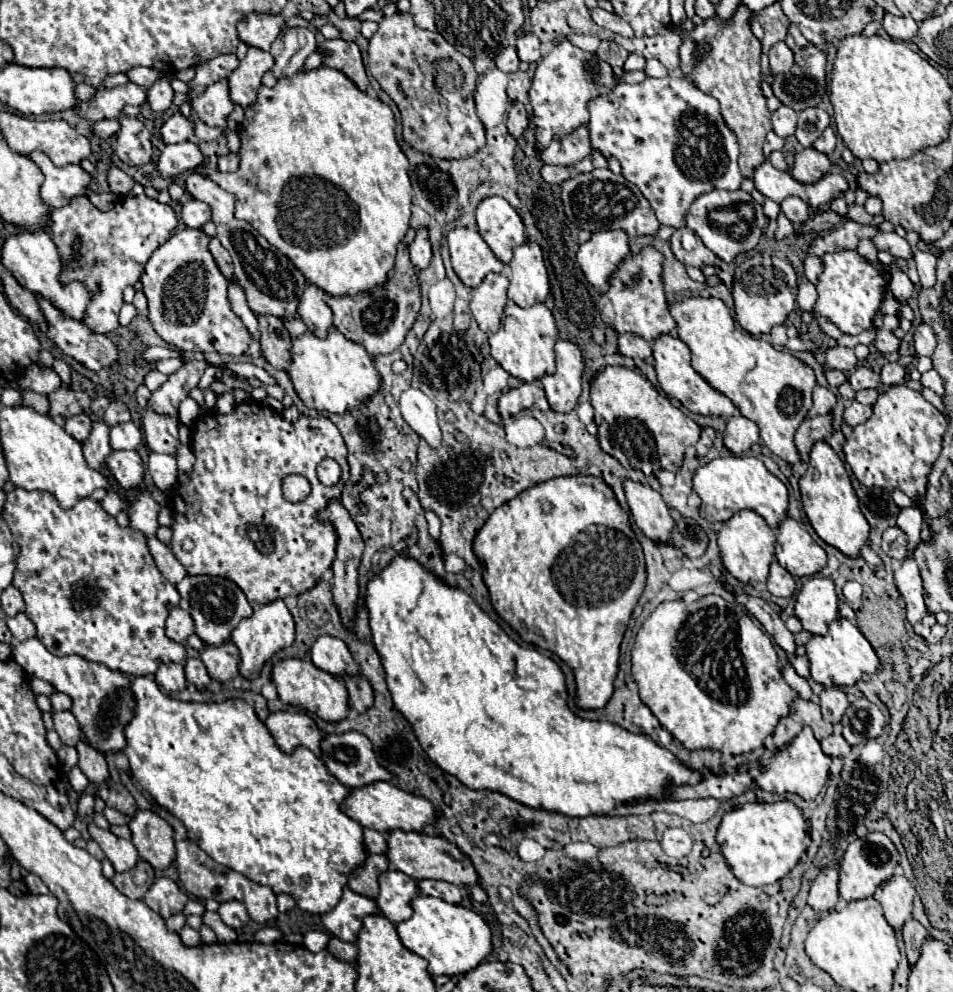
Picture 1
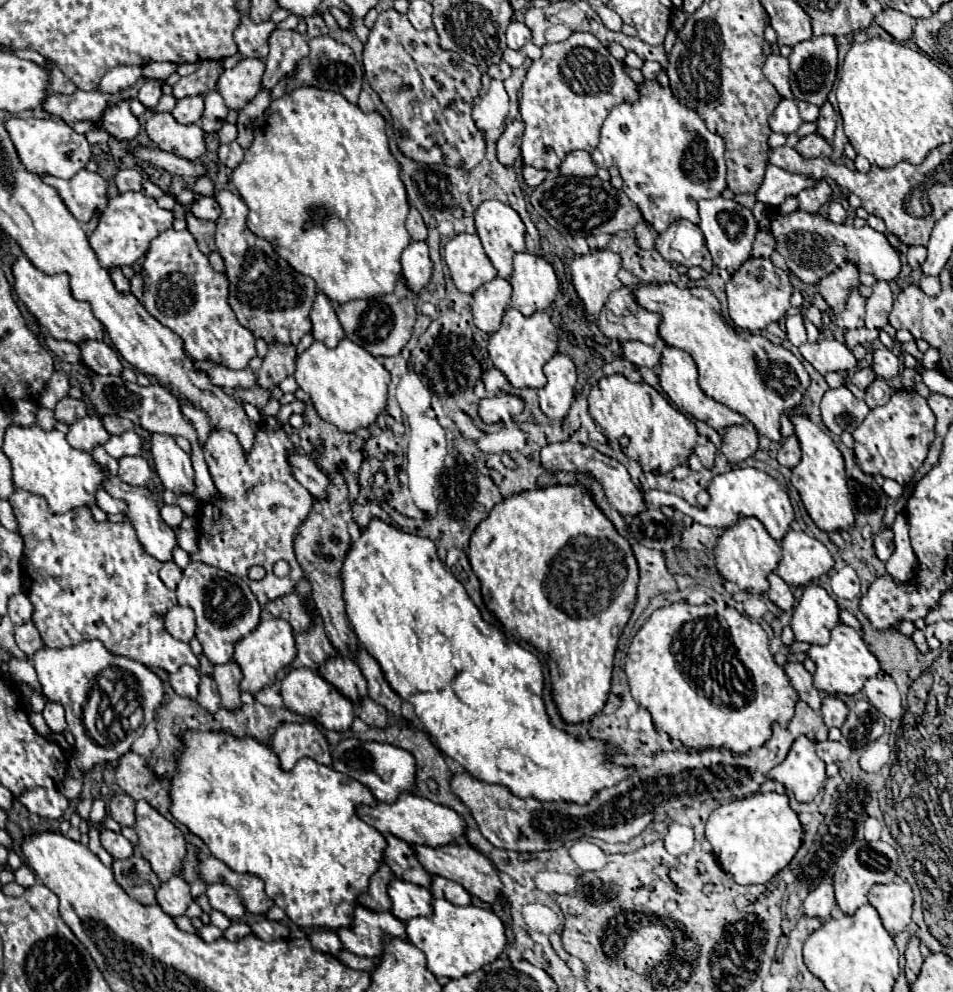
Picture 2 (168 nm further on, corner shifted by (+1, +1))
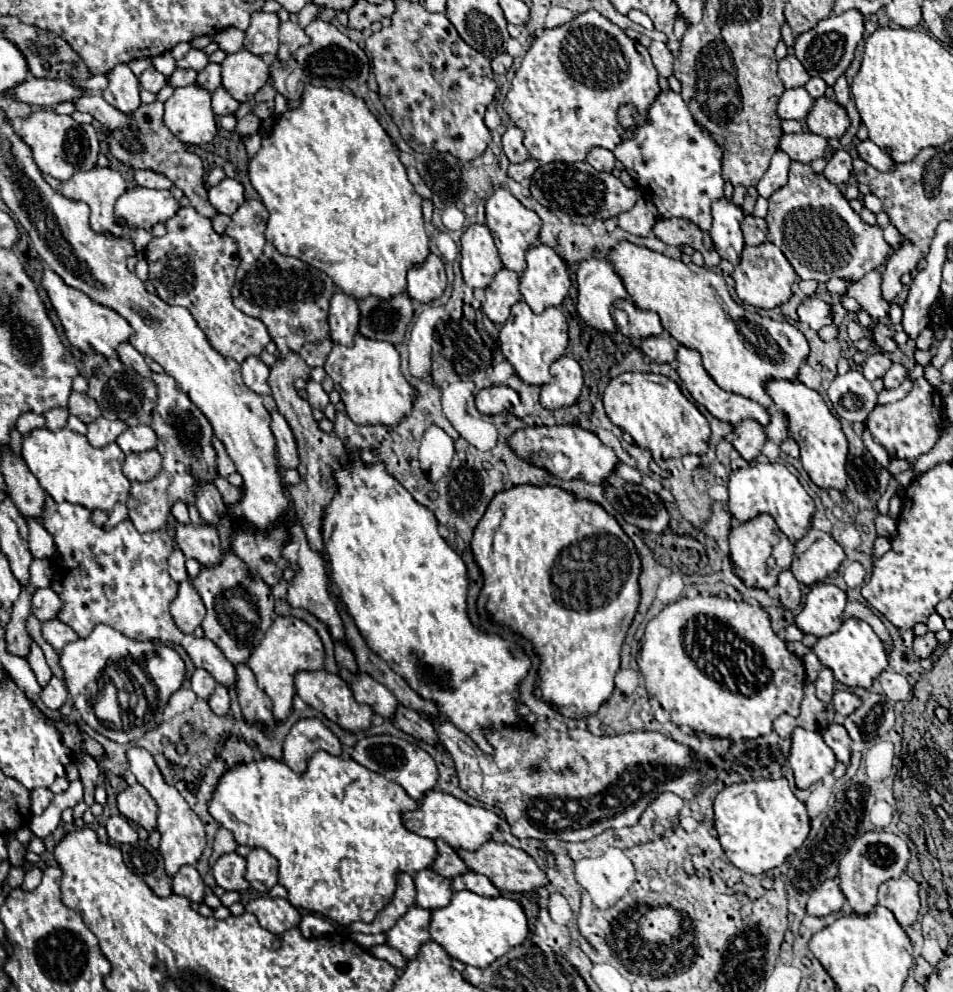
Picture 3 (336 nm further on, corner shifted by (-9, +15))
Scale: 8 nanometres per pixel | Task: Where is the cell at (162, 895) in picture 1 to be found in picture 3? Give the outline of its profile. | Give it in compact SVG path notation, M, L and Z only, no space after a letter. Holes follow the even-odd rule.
M191 865L183 867L175 877L173 877L173 893L187 897L193 903L203 903L205 899L205 883L199 871Z

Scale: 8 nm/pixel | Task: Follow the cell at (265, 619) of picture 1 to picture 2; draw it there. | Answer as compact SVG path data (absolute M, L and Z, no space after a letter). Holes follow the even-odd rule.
M279 617L261 621L255 631L251 631L249 635L245 635L243 639L239 639L235 643L233 659L239 663L239 667L243 671L241 691L255 695L263 687L271 685L277 679L277 673L283 671L295 659L295 655L297 655L297 647L295 647L295 637L293 637L291 625Z

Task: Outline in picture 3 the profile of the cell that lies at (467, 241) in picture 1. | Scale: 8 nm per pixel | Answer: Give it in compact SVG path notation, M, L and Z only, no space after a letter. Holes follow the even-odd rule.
M471 225L461 235L461 273L471 289L485 289L503 267L487 225Z

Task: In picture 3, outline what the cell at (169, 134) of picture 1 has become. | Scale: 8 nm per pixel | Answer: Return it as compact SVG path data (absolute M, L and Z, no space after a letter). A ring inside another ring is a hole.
M209 63L197 75L197 85L203 85L207 91L215 91L221 85L221 65L219 63Z

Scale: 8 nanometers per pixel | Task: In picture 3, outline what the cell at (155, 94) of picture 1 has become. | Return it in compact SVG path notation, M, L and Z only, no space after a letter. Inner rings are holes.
M149 67L149 69L145 69L145 71L141 73L139 85L141 85L143 89L151 91L151 93L159 93L159 89L167 85L167 77L161 75L155 67Z

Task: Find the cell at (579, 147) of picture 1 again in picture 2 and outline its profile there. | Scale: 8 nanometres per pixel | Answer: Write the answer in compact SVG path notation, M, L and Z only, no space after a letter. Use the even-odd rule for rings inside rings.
M577 149L577 151L571 151L559 165L559 171L563 175L573 175L573 177L593 177L597 167L591 159L591 155L583 149Z

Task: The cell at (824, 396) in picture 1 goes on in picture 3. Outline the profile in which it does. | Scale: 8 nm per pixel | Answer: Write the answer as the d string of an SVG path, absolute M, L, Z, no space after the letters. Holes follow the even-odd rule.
M771 411L771 423L765 427L767 441L781 443L787 439L787 419L779 411Z

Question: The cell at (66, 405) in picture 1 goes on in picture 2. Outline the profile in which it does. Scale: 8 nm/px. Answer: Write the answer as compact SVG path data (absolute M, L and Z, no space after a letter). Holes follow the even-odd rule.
M63 397L57 407L55 407L55 419L63 421L67 425L75 423L77 419L81 419L83 415L87 415L87 403L83 399L71 399L71 397Z

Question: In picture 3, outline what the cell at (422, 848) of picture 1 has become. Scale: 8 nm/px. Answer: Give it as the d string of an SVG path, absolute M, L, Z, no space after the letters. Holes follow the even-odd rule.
M489 841L487 845L481 845L475 853L471 851L463 851L457 849L459 857L467 863L467 867L475 873L481 873L485 877L491 879L491 883L499 889L499 891L513 891L513 893L529 893L529 891L537 891L539 887L549 885L549 879L545 875L545 871L533 861L533 857L517 847L511 847L507 843L495 843Z

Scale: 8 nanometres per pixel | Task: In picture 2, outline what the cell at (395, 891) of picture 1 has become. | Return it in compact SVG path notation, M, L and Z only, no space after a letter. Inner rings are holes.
M393 879L389 883L389 897L393 903L391 913L399 921L409 921L417 915L429 915L433 903L433 895L429 889L401 879Z

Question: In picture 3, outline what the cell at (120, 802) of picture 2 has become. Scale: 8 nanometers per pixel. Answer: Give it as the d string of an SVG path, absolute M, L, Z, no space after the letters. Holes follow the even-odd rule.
M131 781L129 787L119 793L117 803L119 803L121 815L125 815L127 819L137 821L147 831L155 831L157 829L157 813L159 813L157 803L135 781Z

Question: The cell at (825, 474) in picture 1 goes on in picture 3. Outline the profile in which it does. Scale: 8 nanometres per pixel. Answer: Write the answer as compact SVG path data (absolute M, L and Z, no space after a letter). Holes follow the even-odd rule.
M769 379L765 383L765 391L773 399L775 407L785 415L787 433L793 441L797 441L801 449L803 469L809 473L811 481L823 489L835 487L843 491L847 483L847 473L845 473L847 439L841 431L841 423L829 411L823 397L815 389L805 387L801 381L785 381L785 379Z

